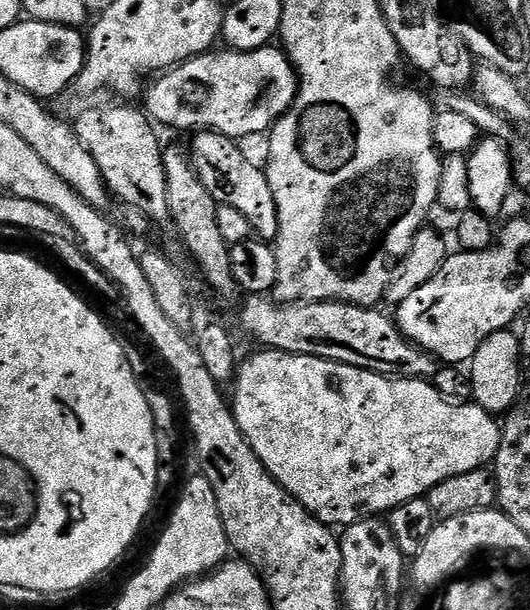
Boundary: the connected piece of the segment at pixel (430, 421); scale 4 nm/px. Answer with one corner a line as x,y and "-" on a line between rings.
264,348
263,353
255,353
247,362
238,366
233,388
235,401
233,412
235,421
241,427
245,439
253,447
257,459
265,463
269,475
289,496
300,501
318,521
328,527
346,527
354,525
356,521
378,518
380,515
390,514
401,503
409,503
409,499
426,497
428,489
437,487
445,479
453,479
453,475
465,475
465,471
473,471
490,466
499,450
501,425
498,420
479,405
474,403
456,403
448,397
442,397
436,391
430,380
405,379
404,377
386,377
368,369
358,369
352,365
342,365
336,361
326,361
320,357
297,355
296,353
282,353
280,349

